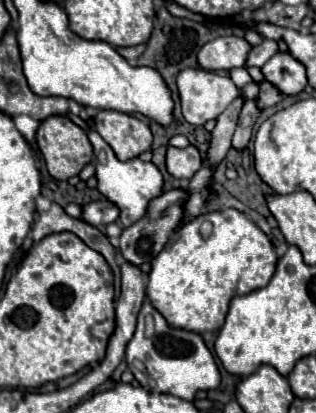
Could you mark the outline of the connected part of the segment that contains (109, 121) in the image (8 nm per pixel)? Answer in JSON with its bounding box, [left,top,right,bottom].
[92,110,152,160]

